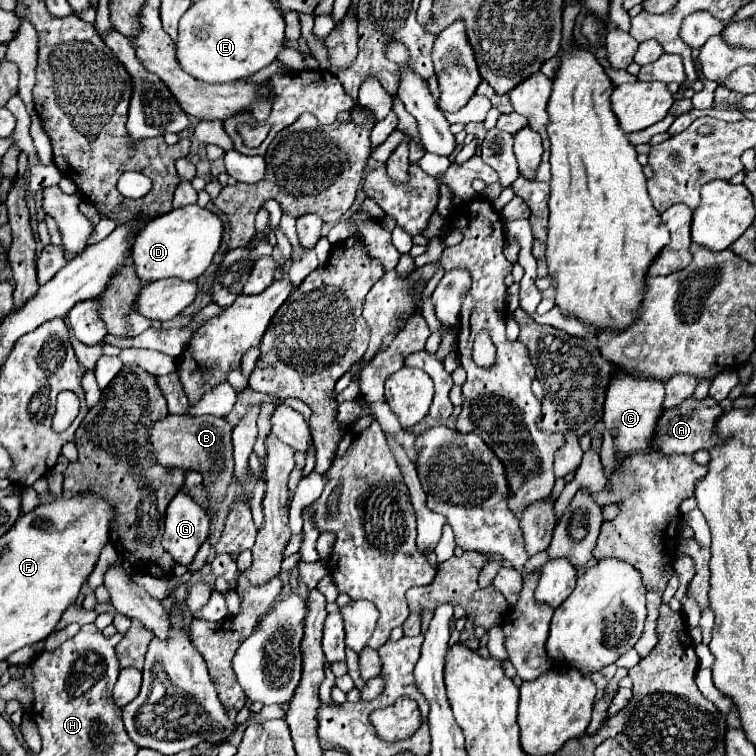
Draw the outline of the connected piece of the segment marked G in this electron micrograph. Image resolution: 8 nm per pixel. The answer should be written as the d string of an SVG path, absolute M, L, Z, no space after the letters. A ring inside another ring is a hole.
M184 491L176 493L166 509L162 547L176 563L190 565L198 547L208 539L206 511Z

